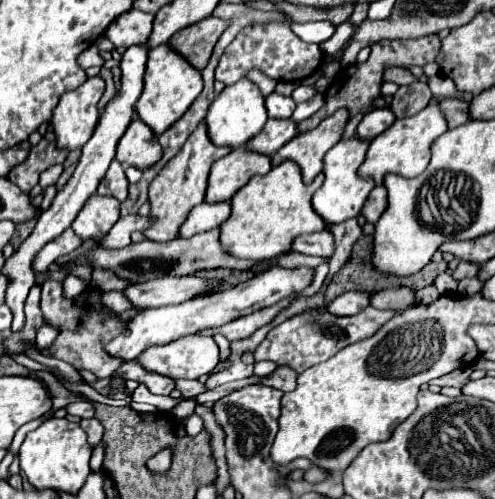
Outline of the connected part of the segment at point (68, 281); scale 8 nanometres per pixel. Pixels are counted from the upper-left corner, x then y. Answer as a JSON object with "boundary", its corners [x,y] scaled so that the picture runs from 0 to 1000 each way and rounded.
{"boundary":[[[139,551],[125,565],[125,573],[129,593],[137,599],[149,599],[174,579],[176,569],[170,561],[149,551]]]}

